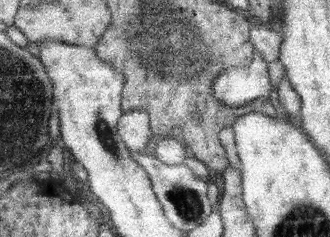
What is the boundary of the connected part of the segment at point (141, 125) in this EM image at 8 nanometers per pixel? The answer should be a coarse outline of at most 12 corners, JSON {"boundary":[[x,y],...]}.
{"boundary":[[148,112],[126,113],[120,131],[131,151],[152,151],[157,137]]}

